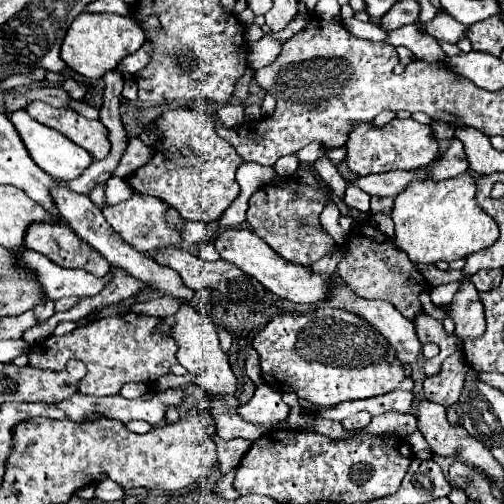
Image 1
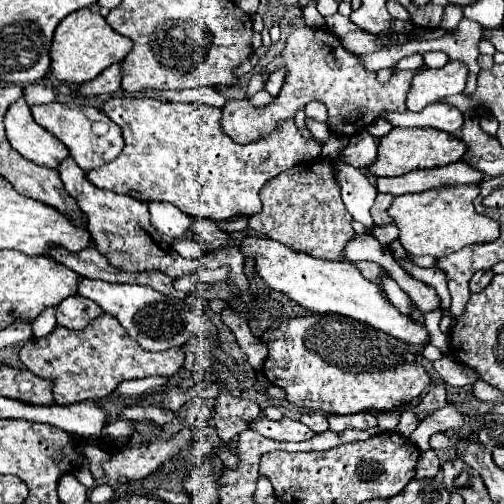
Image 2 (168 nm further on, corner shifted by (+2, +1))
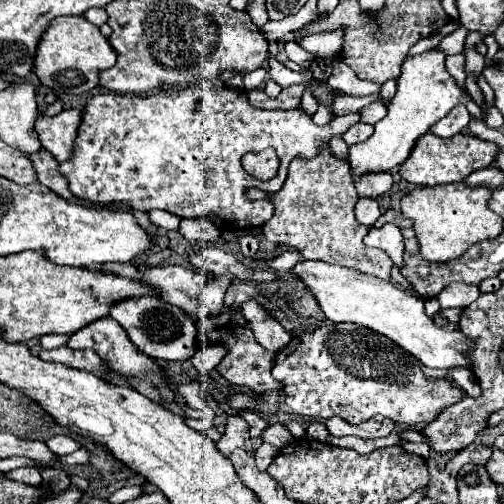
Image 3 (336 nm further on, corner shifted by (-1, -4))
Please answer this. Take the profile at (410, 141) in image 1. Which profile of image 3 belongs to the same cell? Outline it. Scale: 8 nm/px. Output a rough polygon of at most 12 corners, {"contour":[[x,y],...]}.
{"contour":[[472,135],[418,139],[398,175],[414,185],[456,183],[494,161]]}

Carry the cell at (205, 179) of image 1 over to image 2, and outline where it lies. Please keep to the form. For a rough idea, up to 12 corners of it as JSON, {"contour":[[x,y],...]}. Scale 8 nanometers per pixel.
{"contour":[[121,96],[87,180],[209,220],[253,216],[321,156],[295,118],[239,146],[221,110]]}

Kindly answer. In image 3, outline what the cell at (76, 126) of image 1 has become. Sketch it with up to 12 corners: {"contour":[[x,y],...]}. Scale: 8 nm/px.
{"contour":[[82,111],[40,115],[36,133],[60,163],[74,155]]}

